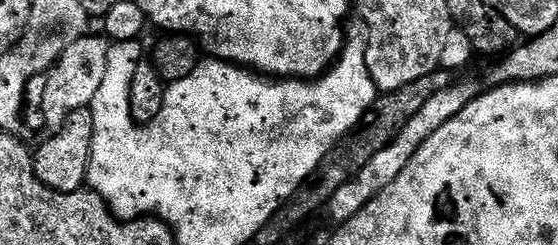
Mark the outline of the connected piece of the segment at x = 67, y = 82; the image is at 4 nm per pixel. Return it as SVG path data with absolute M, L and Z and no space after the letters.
M85 35L63 51L60 60L48 71L44 79L45 85L41 90L40 79L32 78L28 82L26 105L23 111L26 127L29 126L33 130L47 128L45 131L48 135L54 134L65 123L67 115L90 107L106 75L110 45L110 41L103 36Z

